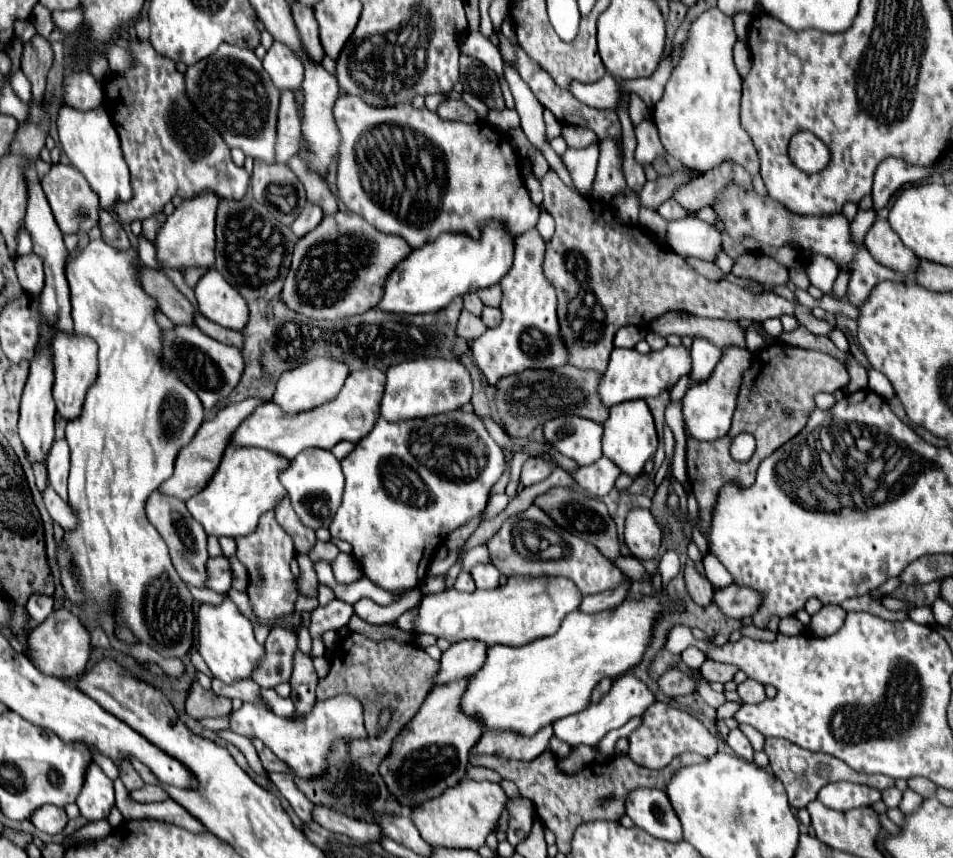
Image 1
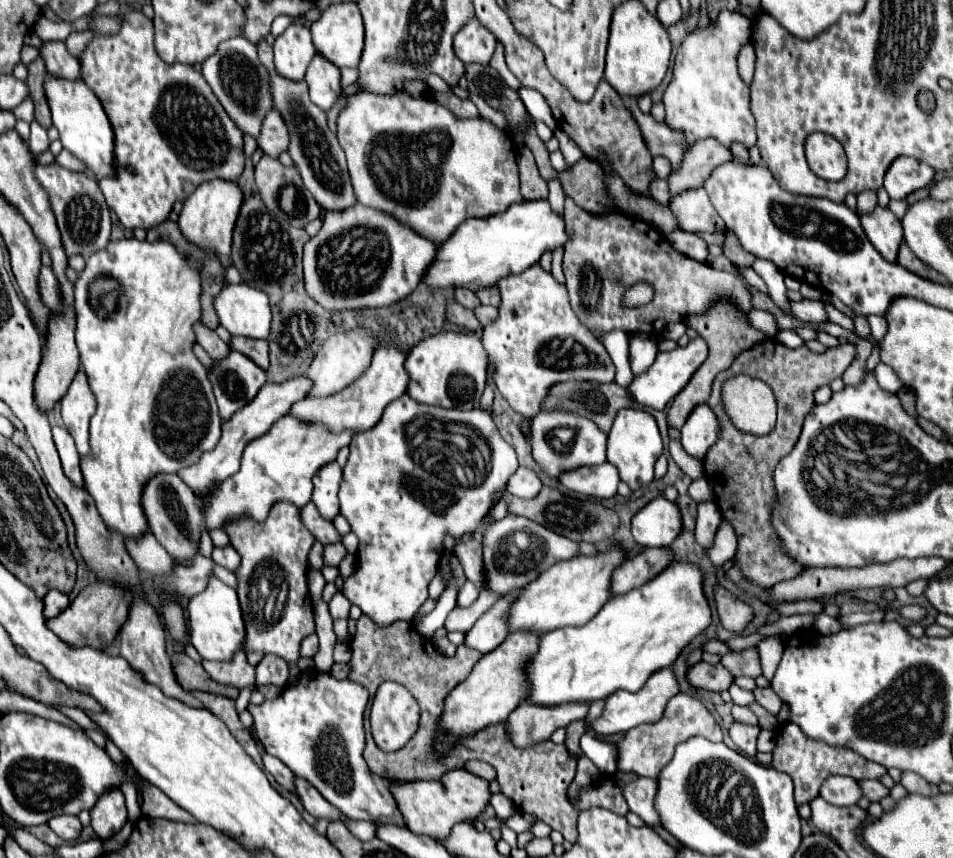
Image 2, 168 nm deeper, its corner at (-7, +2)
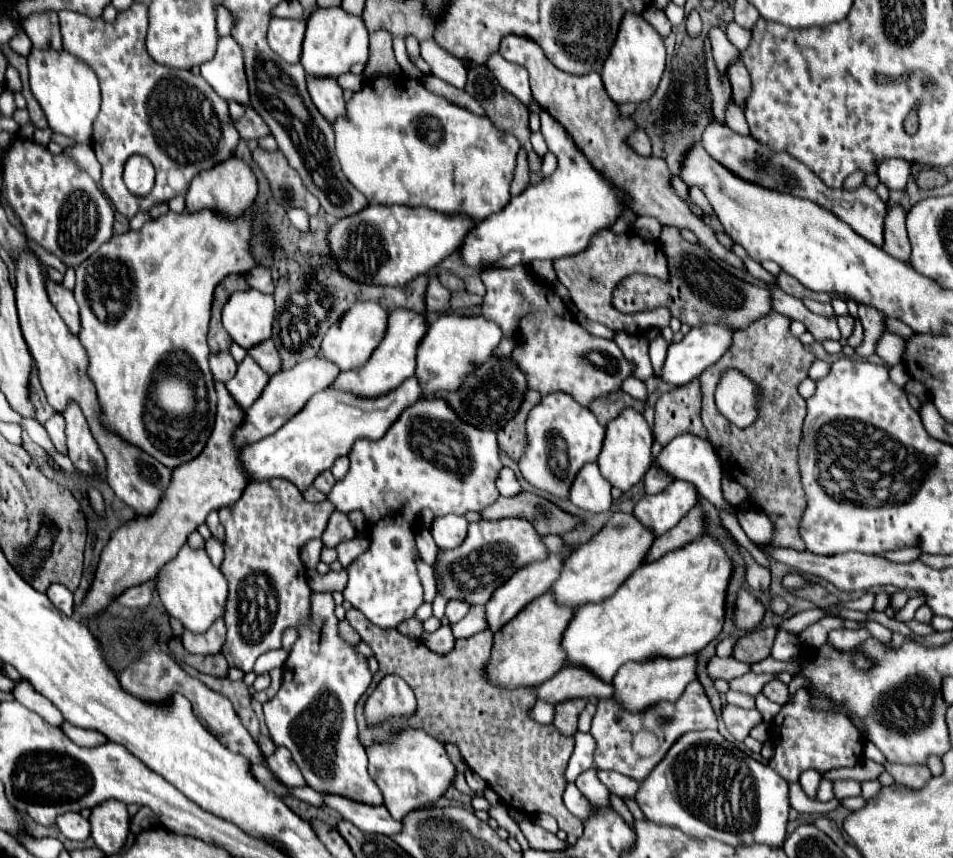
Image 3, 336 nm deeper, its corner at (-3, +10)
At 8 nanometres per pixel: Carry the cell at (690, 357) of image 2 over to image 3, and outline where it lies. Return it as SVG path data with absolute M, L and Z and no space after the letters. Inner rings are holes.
M708 323L702 327L690 329L690 333L684 335L680 343L672 343L668 347L668 357L662 369L662 381L672 383L672 385L686 385L692 379L700 377L712 363L716 363L728 351L728 347L732 345L732 333L734 329L722 323Z

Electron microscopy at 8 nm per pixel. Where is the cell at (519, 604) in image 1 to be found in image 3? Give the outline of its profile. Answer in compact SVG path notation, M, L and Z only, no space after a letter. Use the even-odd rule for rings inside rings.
M614 513L608 523L596 533L588 543L580 545L564 563L560 579L554 583L552 593L560 605L578 609L584 603L598 603L608 599L636 567L644 563L644 555L648 555L656 535L628 513Z

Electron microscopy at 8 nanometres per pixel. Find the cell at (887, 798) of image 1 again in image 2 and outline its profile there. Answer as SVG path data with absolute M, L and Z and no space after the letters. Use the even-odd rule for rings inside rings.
M860 781L860 787L864 789L864 797L868 797L870 801L880 801L890 795L890 789L880 781Z

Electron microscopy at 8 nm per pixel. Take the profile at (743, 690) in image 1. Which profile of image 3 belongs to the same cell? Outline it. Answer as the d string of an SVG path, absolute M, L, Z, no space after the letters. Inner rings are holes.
M774 679L774 681L766 683L766 685L764 685L764 689L762 689L762 693L764 693L770 701L774 701L774 703L778 703L778 705L786 705L786 703L788 703L788 699L790 699L788 685L786 685L786 683L782 683L780 679Z

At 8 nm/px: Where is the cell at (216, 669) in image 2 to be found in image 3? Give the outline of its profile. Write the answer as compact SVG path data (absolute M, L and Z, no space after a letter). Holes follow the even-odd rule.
M216 619L216 623L212 623L212 627L204 633L204 635L196 635L188 629L184 629L182 633L182 643L190 653L198 653L198 655L216 655L222 651L226 639L226 627L222 619Z

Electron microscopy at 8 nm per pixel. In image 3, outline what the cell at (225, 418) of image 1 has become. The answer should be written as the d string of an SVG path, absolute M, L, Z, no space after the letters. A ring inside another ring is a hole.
M320 357L314 359L306 359L300 361L296 367L288 369L288 371L280 371L276 375L270 377L268 387L264 389L264 393L260 395L260 399L246 411L246 419L242 423L242 427L236 431L234 435L234 443L256 443L268 435L272 435L274 431L278 431L288 419L292 419L294 415L298 415L300 409L304 409L304 403L308 403L308 399L316 393L316 391L324 391L326 387L330 387L330 383L340 375L340 369L334 363L326 363Z

